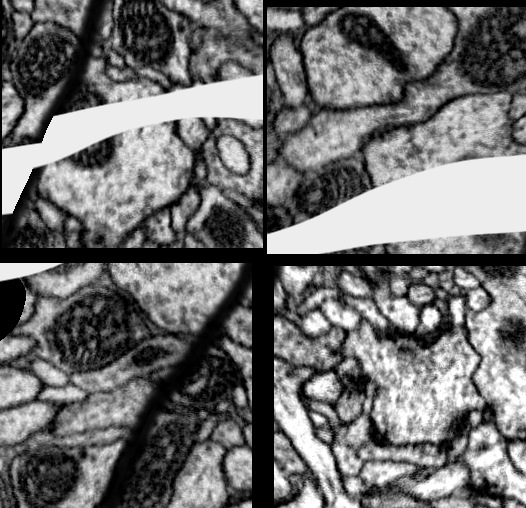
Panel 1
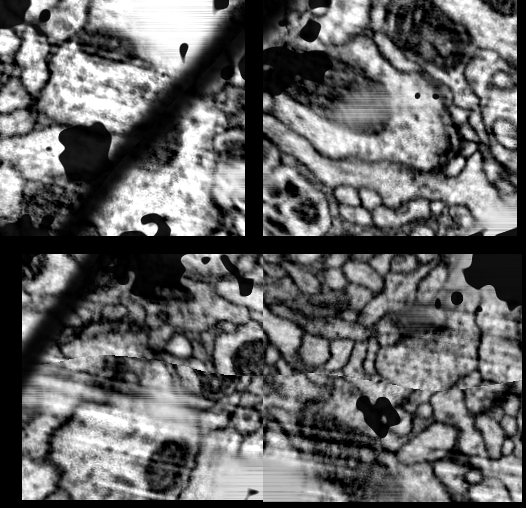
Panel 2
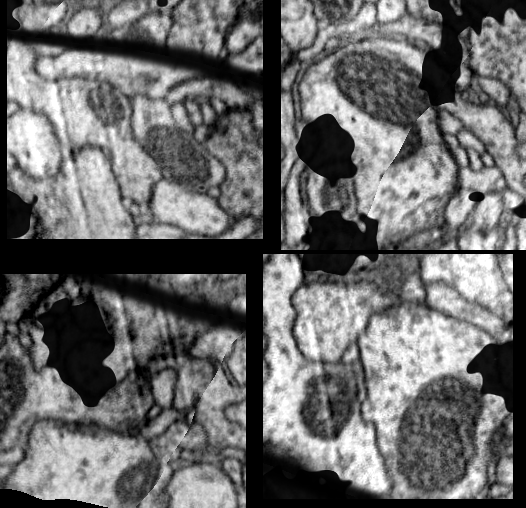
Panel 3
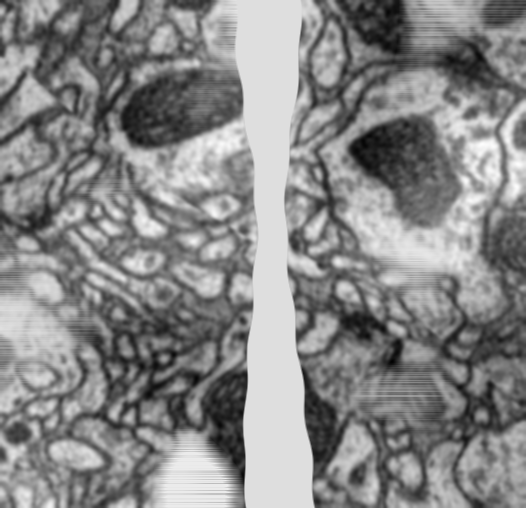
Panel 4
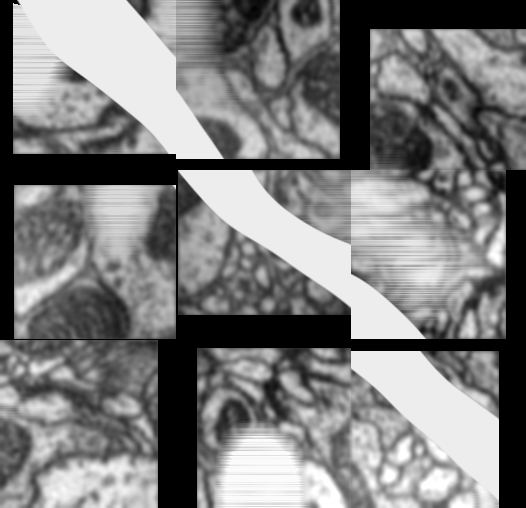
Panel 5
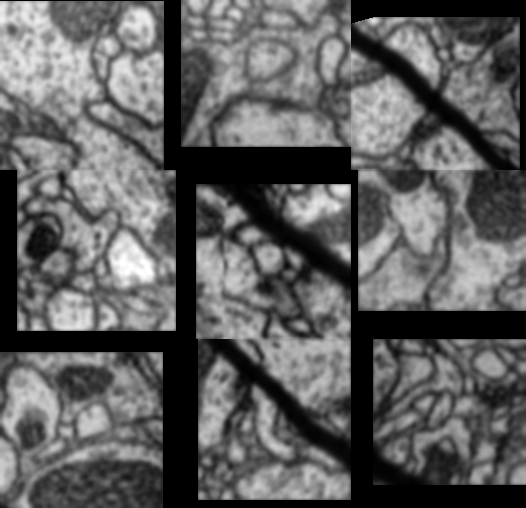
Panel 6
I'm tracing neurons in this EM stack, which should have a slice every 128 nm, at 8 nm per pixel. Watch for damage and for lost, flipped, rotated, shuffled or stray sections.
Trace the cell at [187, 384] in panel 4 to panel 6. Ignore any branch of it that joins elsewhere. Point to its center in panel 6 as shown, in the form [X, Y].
[269, 258]

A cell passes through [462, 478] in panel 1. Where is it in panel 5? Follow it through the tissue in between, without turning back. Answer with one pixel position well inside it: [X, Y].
[439, 484]

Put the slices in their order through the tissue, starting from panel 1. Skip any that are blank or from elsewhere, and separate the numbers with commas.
1, 2, 5, 4, 6, 3

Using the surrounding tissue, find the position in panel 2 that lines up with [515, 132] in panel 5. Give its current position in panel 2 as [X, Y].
[488, 85]

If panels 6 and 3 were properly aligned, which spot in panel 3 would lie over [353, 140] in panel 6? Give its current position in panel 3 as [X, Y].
[305, 332]

